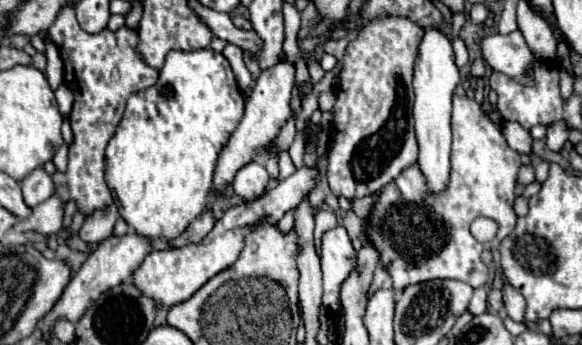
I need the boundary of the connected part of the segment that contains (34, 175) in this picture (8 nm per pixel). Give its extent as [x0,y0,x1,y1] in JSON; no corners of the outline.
[21,168,53,208]

